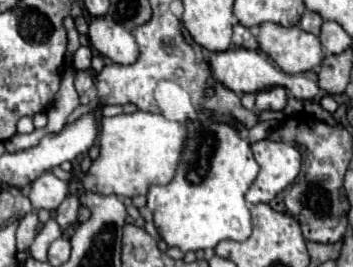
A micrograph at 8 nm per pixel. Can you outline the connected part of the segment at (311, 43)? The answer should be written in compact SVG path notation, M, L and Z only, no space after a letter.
M263 23L259 27L257 41L259 49L291 75L317 69L325 57L319 39L305 33L299 25L281 27L275 23Z

